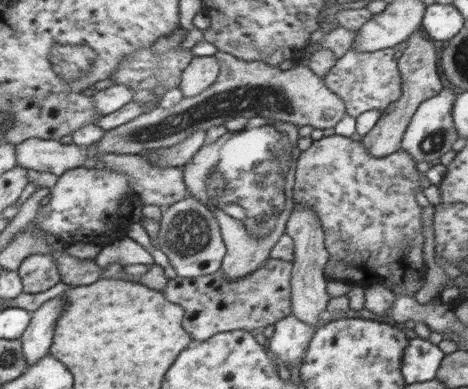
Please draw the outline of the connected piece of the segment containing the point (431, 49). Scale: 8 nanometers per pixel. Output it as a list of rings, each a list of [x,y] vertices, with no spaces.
[[[422,25],[410,34],[410,38],[407,40],[408,46],[402,50],[403,54],[398,60],[400,75],[402,75],[402,92],[398,100],[392,102],[392,105],[382,112],[375,126],[365,136],[357,134],[352,136],[354,141],[362,141],[362,145],[366,147],[372,157],[385,157],[400,149],[404,131],[406,131],[406,127],[408,127],[412,115],[420,103],[445,88],[438,75],[438,66],[436,66],[438,60],[437,42],[430,38],[423,38],[420,34],[421,29]]]

